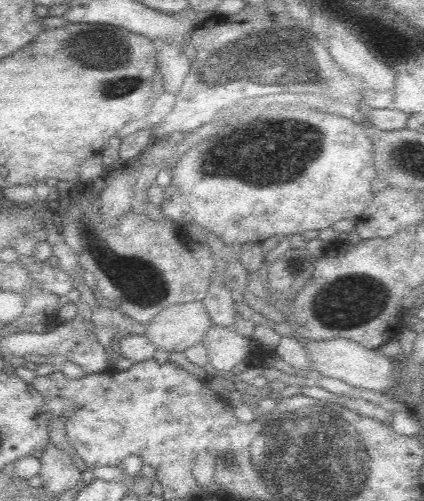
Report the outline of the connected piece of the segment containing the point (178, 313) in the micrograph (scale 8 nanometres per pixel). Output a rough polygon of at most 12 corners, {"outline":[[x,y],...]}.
{"outline":[[201,301],[171,305],[144,324],[171,354],[202,342],[212,320]]}

